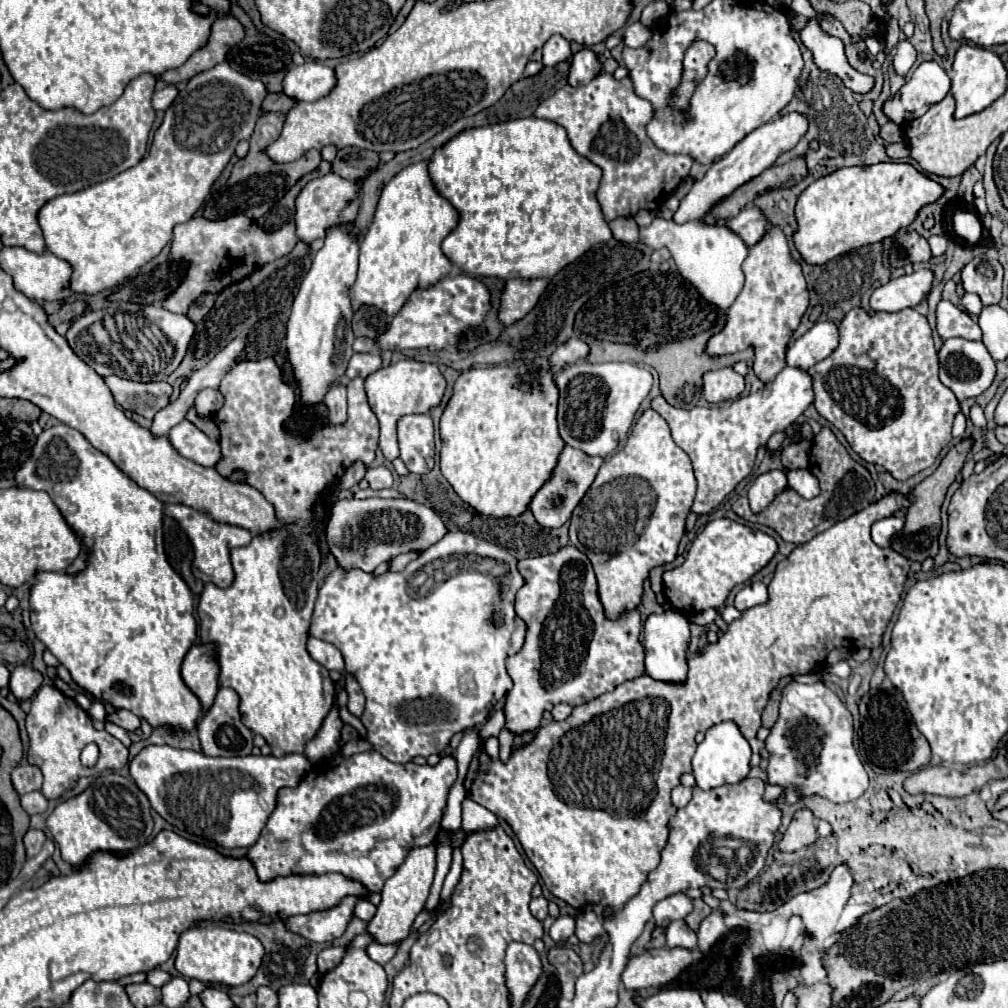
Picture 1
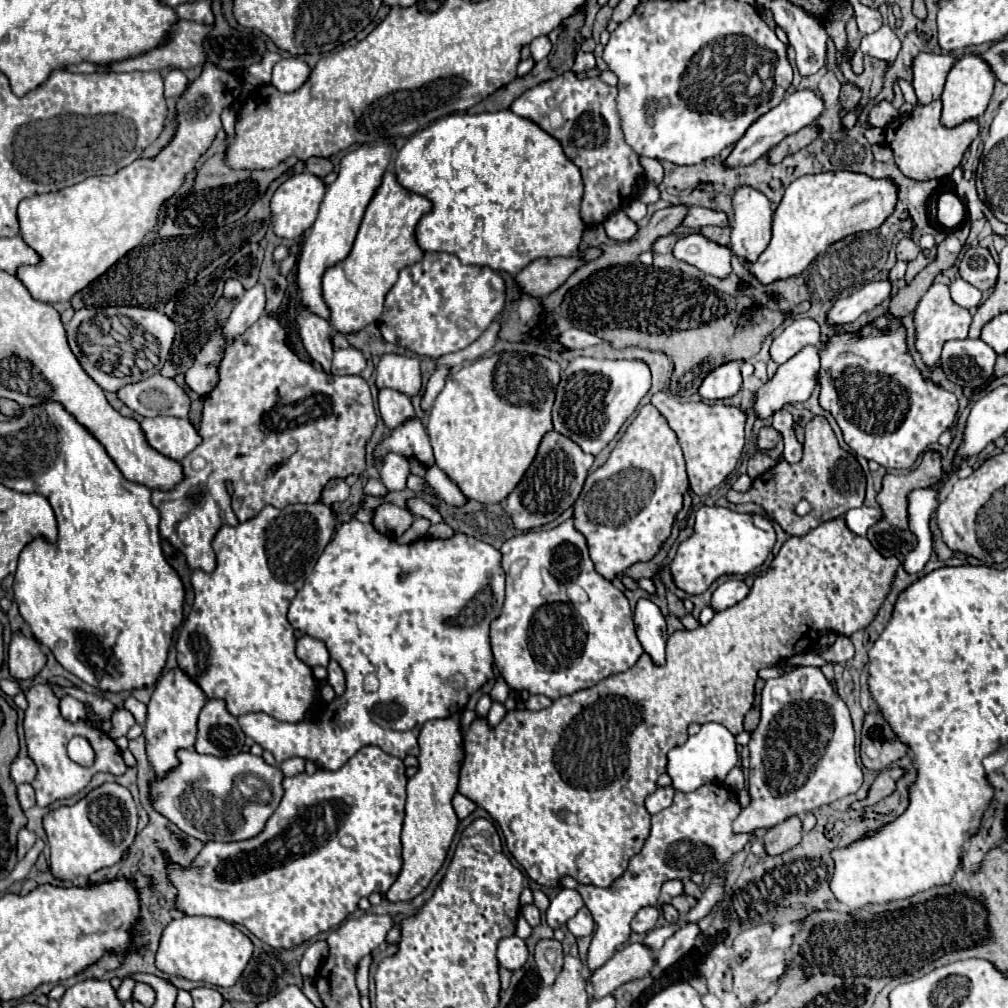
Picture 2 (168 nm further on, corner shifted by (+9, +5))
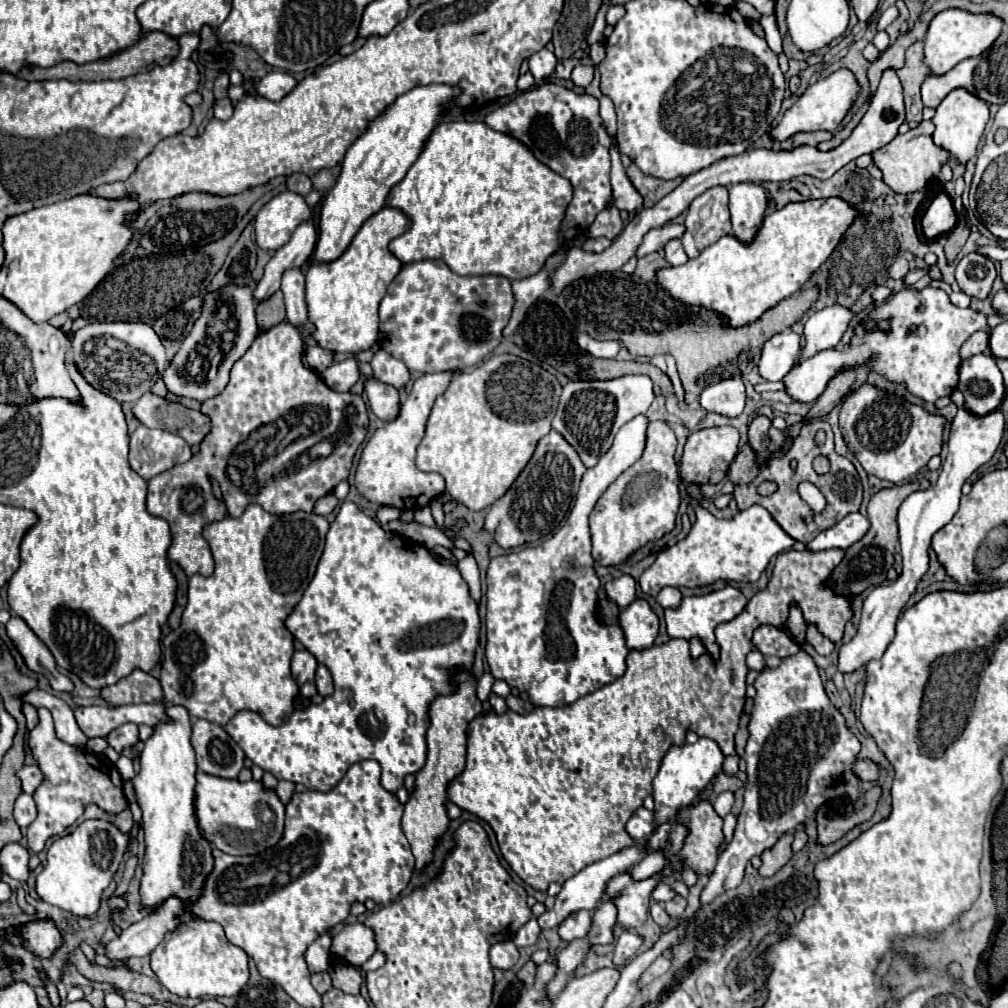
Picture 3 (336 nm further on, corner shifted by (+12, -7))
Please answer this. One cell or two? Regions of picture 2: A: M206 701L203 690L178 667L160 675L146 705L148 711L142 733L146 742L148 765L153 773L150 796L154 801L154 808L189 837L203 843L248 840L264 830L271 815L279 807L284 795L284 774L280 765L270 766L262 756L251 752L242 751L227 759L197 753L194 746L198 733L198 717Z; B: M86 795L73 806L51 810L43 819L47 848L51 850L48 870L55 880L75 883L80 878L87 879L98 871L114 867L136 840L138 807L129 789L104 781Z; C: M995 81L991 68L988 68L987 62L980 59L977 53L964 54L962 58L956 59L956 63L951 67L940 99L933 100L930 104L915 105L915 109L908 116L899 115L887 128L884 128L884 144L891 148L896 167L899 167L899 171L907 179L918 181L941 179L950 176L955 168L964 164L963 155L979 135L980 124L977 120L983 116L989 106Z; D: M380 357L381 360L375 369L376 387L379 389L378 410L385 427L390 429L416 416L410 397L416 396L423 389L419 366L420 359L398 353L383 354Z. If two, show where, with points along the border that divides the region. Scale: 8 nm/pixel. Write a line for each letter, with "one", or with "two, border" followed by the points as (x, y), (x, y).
A: two, border (193, 748), (182, 748), (177, 753), (178, 765), (163, 778), (158, 780), (153, 776)
B: one
C: two, border (940, 99), (941, 111), (939, 121), (944, 126), (952, 127), (968, 119), (976, 121)
D: two, border (379, 389), (381, 387), (392, 387), (409, 397)

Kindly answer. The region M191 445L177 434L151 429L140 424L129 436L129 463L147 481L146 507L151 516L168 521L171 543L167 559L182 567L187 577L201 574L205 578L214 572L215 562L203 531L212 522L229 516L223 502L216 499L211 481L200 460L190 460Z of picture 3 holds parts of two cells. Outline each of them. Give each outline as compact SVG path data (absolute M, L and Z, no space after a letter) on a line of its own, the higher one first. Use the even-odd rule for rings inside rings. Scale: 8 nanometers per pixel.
M140 424L129 436L129 463L139 476L150 481L169 468L192 458L191 445L177 434Z
M188 460L152 477L147 481L146 507L151 516L168 521L171 543L167 559L181 566L187 577L200 573L209 578L214 572L215 562L203 531L208 524L221 522L229 514L223 502L216 499L208 474L204 472L204 464L200 460Z

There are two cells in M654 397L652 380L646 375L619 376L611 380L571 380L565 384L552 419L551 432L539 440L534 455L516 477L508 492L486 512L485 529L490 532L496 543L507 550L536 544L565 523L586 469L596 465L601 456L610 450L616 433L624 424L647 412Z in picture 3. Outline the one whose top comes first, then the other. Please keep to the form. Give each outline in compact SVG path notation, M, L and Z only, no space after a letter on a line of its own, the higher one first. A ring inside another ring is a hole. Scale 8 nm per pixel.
M646 375L619 376L611 380L571 380L562 387L551 429L560 433L576 450L587 468L596 465L624 424L643 415L655 397L653 383Z
M551 429L550 433L539 440L534 455L508 492L486 512L485 529L498 545L507 550L540 542L565 523L585 472L586 466L576 450L560 433Z

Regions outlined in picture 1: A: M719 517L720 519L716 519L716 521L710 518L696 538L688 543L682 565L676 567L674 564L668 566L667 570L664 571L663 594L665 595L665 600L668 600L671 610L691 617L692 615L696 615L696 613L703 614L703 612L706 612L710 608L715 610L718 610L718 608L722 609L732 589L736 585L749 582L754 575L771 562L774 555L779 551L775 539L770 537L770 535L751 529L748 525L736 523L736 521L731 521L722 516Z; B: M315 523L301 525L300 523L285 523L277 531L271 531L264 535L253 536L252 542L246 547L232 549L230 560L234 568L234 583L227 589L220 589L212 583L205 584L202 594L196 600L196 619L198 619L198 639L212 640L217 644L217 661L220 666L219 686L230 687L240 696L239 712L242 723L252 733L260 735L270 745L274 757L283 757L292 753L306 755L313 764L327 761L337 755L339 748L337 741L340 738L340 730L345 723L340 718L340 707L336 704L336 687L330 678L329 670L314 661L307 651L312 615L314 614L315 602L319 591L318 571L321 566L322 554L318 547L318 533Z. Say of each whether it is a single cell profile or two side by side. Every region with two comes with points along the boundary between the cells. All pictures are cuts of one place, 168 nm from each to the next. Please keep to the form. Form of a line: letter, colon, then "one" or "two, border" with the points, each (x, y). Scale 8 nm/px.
A: one
B: two, border (335, 703), (323, 718), (318, 731), (305, 745), (303, 754)

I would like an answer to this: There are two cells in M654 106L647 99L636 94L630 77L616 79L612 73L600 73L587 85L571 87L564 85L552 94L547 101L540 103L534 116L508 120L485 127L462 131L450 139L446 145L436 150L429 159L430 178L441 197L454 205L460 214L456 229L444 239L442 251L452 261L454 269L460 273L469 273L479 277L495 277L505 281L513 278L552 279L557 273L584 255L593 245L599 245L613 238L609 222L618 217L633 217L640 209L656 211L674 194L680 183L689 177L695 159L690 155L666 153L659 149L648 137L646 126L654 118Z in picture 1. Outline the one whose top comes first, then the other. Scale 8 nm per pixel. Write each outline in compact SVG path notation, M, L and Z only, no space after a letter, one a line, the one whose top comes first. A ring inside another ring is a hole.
M600 73L587 85L579 85L579 87L566 84L553 93L547 101L540 103L534 112L535 117L549 119L564 127L575 151L602 169L603 177L596 195L606 222L618 217L633 217L640 209L658 210L668 197L674 194L680 183L689 177L695 159L690 155L666 153L656 147L648 137L646 126L654 115L654 106L650 101L636 94L630 77L616 79L612 73Z
M531 116L468 129L436 150L429 162L430 178L432 178L434 187L436 187L440 196L448 199L460 214L458 226L442 243L442 251L452 261L454 269L460 273L465 272L479 277L495 277L503 281L513 278L549 280L555 277L561 269L584 255L593 245L608 242L613 238L609 222L606 222L606 218L604 218L604 213L596 195L603 177L602 169L584 155L577 153L568 140L566 129L554 121Z

